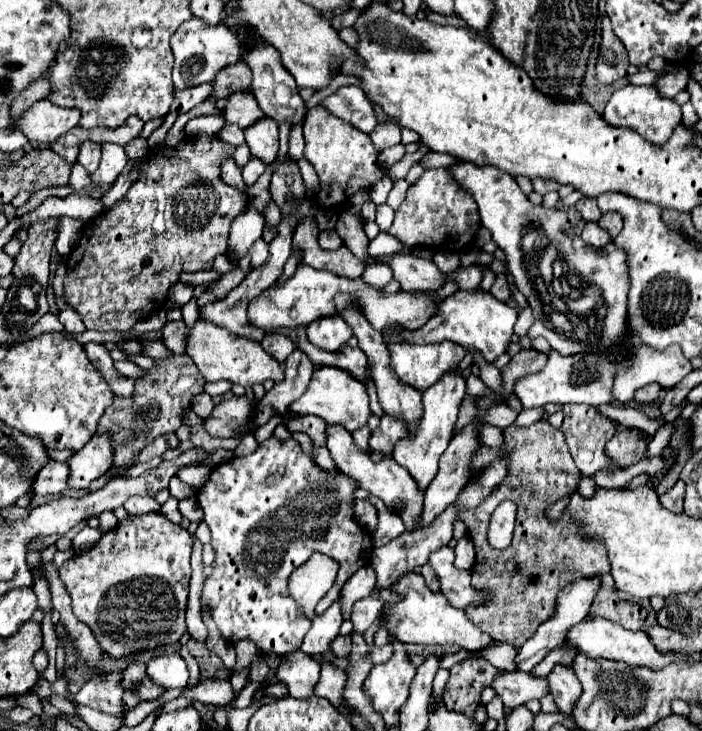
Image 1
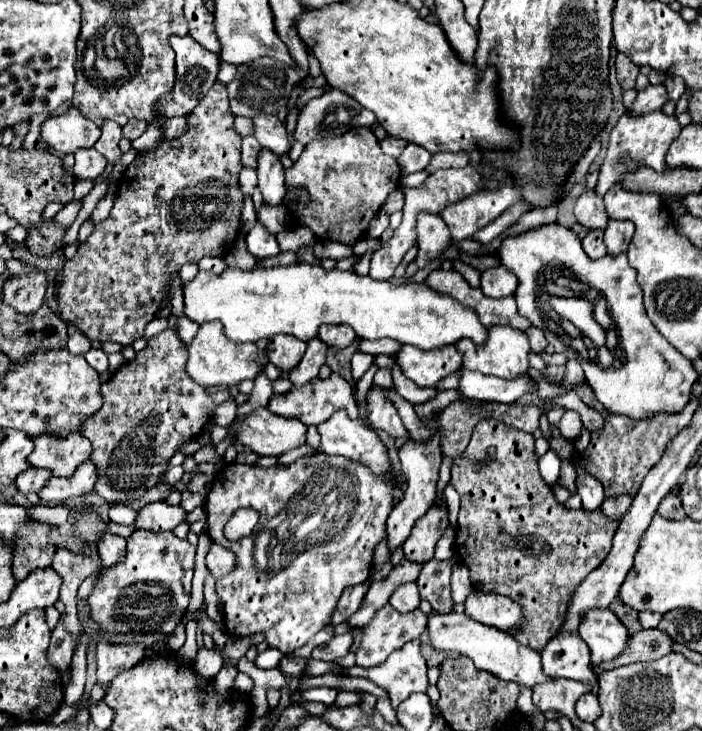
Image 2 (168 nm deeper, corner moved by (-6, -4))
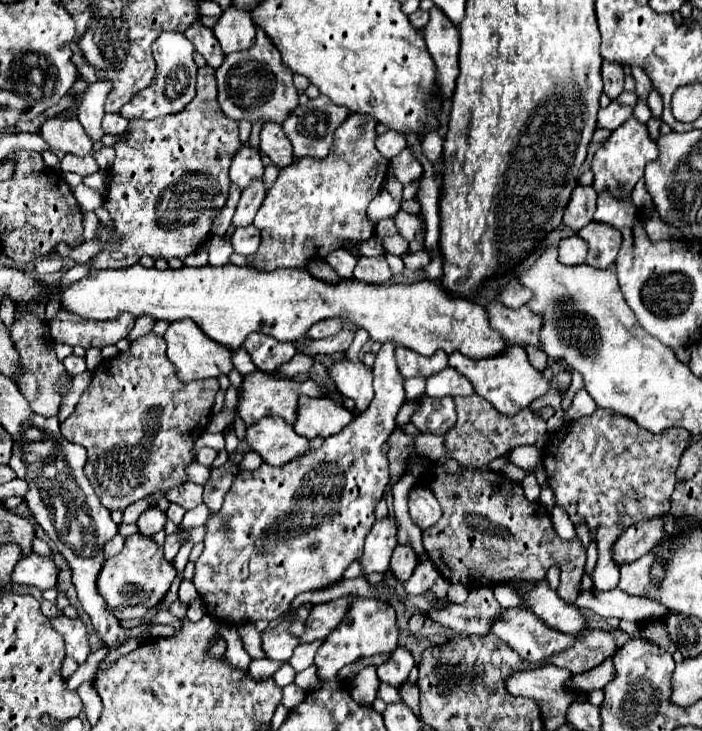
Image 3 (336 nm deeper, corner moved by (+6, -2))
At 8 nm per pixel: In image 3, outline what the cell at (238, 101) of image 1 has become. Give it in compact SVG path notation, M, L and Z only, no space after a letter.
M264 124L260 132L260 152L268 154L272 164L282 170L294 162L292 144L288 142L280 124Z

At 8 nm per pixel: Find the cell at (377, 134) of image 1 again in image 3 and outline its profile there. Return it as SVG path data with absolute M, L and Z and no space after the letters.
M388 130L386 134L378 136L376 148L386 160L392 160L396 154L400 154L400 150L406 148L406 140L402 134L396 134L396 130Z

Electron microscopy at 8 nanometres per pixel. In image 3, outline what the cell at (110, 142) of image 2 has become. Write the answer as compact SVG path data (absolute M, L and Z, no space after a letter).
M100 80L88 86L80 106L78 106L78 122L84 126L86 134L98 142L104 136L104 130L100 126L104 118L104 102L112 90L112 82Z

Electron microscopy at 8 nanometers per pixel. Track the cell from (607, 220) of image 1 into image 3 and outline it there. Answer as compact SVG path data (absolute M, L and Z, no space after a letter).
M590 222L578 232L578 236L588 242L586 264L590 264L592 268L608 268L614 264L622 244L620 230L616 230L610 224Z

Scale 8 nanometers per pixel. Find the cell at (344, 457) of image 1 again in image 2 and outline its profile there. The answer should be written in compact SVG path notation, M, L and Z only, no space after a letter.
M338 410L324 424L318 424L318 432L320 432L320 438L322 438L320 450L324 454L338 454L338 456L344 456L348 460L356 460L356 462L368 466L376 476L380 476L380 480L388 480L388 484L400 486L400 480L392 470L388 448L378 438L378 434L372 428L364 426L360 420L350 420L344 410Z

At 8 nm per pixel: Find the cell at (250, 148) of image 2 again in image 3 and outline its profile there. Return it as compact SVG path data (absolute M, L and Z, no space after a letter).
M244 144L242 150L232 158L232 166L230 166L232 184L244 190L252 180L262 178L262 174L264 174L264 164L260 160L260 152Z

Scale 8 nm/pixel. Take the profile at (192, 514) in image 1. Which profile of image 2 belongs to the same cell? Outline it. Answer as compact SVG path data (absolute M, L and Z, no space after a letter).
M154 502L144 506L136 520L134 528L136 530L152 530L152 532L164 532L164 530L174 530L178 524L186 520L188 512L182 506L170 506L166 502Z

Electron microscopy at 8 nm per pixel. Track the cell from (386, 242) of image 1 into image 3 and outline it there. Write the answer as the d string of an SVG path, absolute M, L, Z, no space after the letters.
M212 236L210 248L208 248L208 264L210 266L222 266L228 264L230 254L234 253L230 238L224 236Z

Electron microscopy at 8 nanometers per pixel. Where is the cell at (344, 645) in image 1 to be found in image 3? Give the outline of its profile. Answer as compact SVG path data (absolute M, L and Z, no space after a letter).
M316 640L316 642L310 642L310 644L302 644L302 646L296 646L294 648L294 654L292 654L292 658L288 660L288 664L296 670L296 672L302 672L302 670L306 670L308 666L312 666L312 662L314 662L314 654L316 654L316 650L320 648L320 640Z

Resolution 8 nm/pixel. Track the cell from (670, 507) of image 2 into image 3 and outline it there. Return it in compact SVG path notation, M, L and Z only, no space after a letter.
M652 518L648 522L638 522L630 526L622 536L616 538L612 546L612 560L622 566L624 562L636 562L636 558L642 558L648 554L664 536L662 518Z

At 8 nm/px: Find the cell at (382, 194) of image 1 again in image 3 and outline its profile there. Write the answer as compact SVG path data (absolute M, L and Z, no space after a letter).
M400 210L395 216L398 233L408 241L408 252L414 254L423 249L425 231L422 221L415 215Z

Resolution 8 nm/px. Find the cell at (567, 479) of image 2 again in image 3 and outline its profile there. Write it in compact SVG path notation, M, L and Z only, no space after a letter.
M560 506L552 508L552 510L550 510L550 516L552 516L552 520L554 520L554 522L552 522L552 524L554 524L554 530L556 530L556 534L558 534L560 538L564 538L564 540L576 538L576 530L574 530L568 514L564 512L564 508L560 508Z

